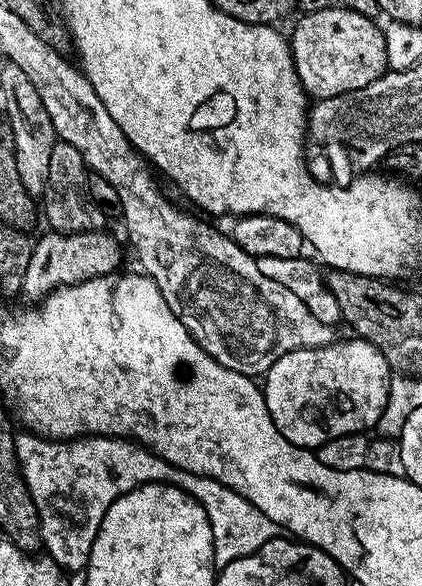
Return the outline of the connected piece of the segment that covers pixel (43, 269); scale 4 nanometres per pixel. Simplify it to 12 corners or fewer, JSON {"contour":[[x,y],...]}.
{"contour":[[107,229],[35,239],[23,296],[121,269]]}

